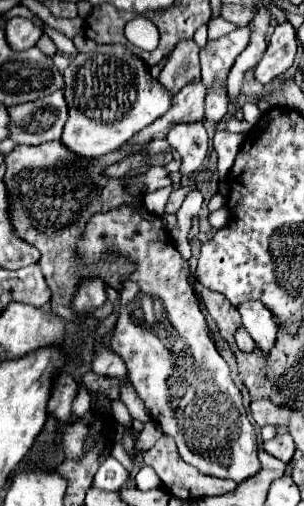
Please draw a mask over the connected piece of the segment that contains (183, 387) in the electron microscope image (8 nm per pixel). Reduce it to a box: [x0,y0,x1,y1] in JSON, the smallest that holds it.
[77,206,261,484]

